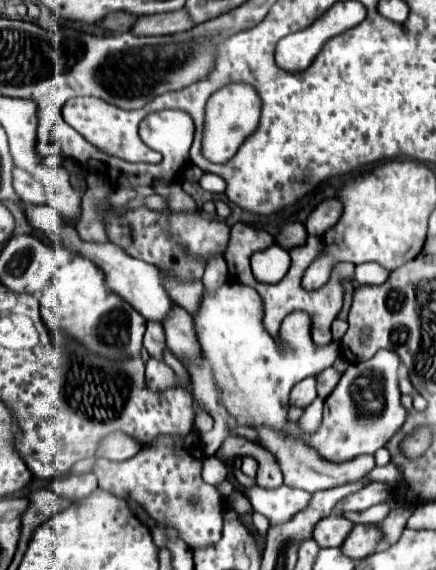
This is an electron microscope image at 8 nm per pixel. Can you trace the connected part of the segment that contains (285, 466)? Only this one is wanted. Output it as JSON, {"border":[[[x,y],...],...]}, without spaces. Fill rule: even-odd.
{"border":[[[253,427],[253,429],[259,433],[259,445],[265,447],[267,451],[271,451],[277,457],[281,471],[285,475],[285,485],[289,485],[289,487],[297,487],[297,489],[303,489],[303,491],[309,491],[309,493],[325,491],[325,489],[337,487],[337,485],[359,481],[359,479],[363,479],[365,473],[369,473],[375,467],[373,455],[361,455],[361,457],[355,457],[351,461],[333,463],[333,461],[323,459],[315,449],[307,447],[301,439],[281,435],[279,431],[269,431],[269,427]]]}

